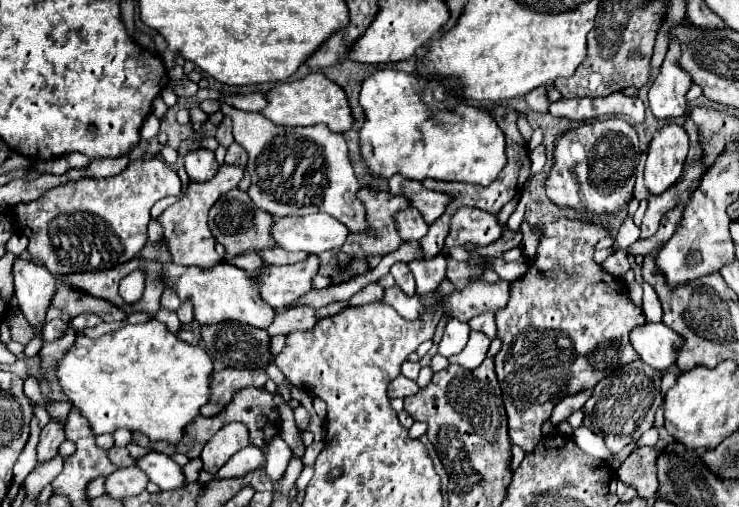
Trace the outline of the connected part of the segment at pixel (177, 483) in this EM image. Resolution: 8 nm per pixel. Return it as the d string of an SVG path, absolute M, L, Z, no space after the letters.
M149 452L139 462L139 468L149 472L149 480L155 482L161 490L179 490L185 486L185 474L177 462L159 452Z

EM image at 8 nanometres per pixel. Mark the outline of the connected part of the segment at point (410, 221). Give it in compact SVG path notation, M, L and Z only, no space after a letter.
M409 206L405 212L399 212L395 216L395 222L397 222L397 228L401 232L401 238L405 242L411 242L411 240L421 240L425 234L427 234L427 222L423 220L421 212L413 206Z

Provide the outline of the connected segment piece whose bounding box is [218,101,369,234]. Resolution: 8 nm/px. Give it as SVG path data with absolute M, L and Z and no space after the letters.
M218 103L220 110L231 116L234 141L249 154L247 172L251 174L251 188L247 194L255 206L279 218L325 212L343 222L351 232L369 234L365 206L357 196L359 180L355 178L343 134L331 132L327 124L279 126L261 112L245 112Z

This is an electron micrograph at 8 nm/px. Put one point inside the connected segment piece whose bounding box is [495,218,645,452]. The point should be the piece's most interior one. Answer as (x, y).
(565, 306)

